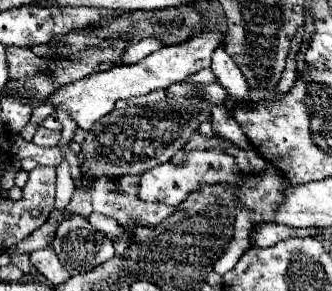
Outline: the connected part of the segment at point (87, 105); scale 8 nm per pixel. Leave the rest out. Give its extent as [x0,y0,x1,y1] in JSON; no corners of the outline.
[52,33,222,129]

